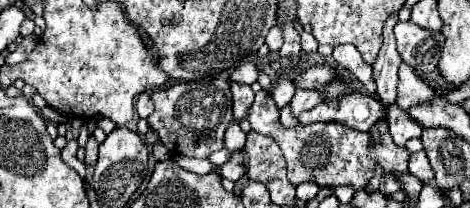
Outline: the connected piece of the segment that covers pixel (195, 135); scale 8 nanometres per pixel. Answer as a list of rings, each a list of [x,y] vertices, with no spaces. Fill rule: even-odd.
[[[227,79],[191,81],[167,85],[151,93],[155,111],[147,117],[151,129],[159,133],[159,141],[173,155],[209,157],[213,151],[223,149],[223,135],[233,119],[231,85]]]

